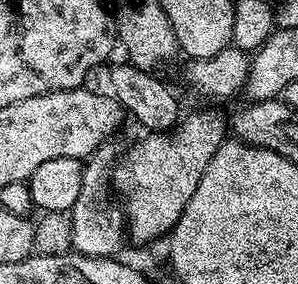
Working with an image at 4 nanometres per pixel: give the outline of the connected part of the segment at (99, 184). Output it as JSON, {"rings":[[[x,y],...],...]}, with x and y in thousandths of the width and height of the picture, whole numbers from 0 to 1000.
{"rings":[[[352,500],[336,525],[292,553],[275,627],[275,683],[262,683],[262,711],[248,711],[242,764],[242,870],[279,901],[342,901],[376,908],[423,859],[423,768],[399,715],[376,718],[359,697],[369,676],[369,623],[396,574],[389,521],[376,500]]]}

